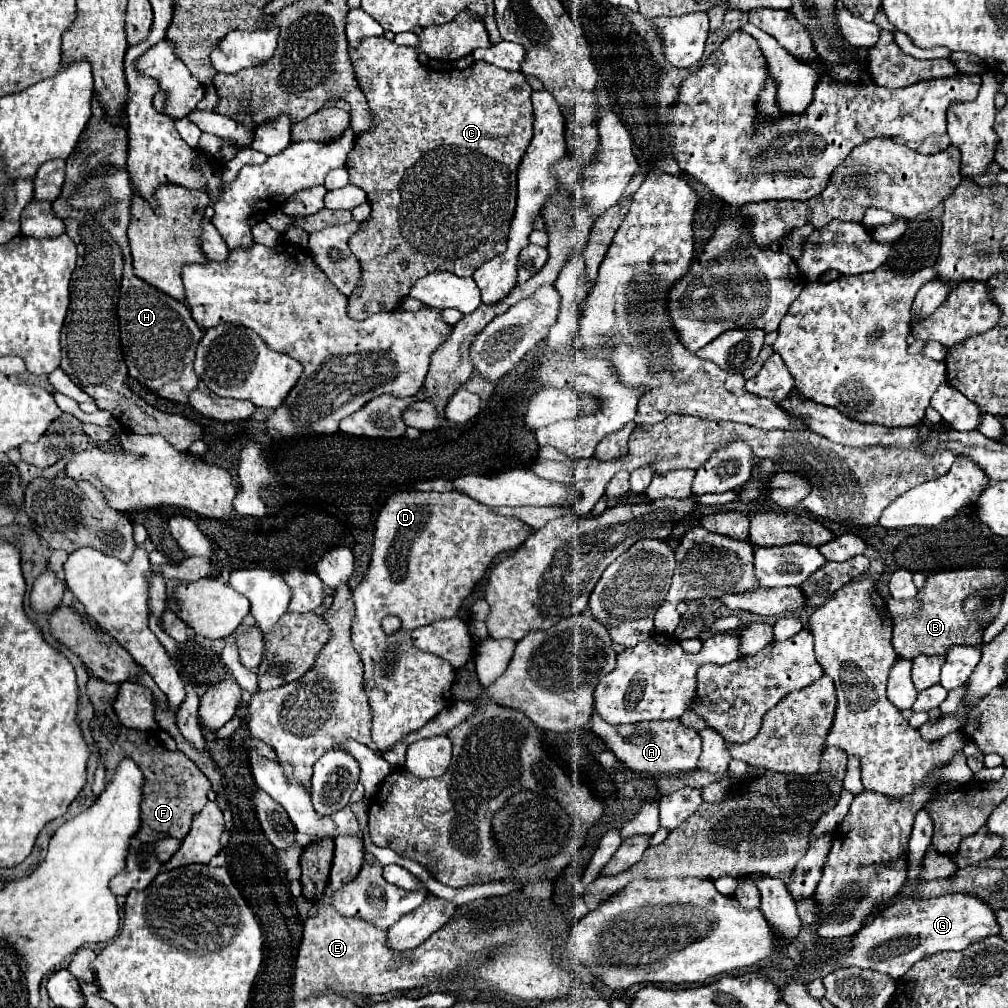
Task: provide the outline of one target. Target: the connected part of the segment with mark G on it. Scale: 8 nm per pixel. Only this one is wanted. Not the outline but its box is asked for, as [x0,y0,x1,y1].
[839,893,999,979]

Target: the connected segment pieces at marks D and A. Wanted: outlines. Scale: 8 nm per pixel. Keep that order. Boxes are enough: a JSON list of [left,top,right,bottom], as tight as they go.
[[351,491,531,755],[591,709,701,777]]

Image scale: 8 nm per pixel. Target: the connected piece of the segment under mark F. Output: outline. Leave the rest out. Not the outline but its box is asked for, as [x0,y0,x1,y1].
[87,677,211,843]

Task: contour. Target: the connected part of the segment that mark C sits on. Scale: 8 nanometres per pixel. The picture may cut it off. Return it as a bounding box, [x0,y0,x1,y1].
[347,37,533,319]

